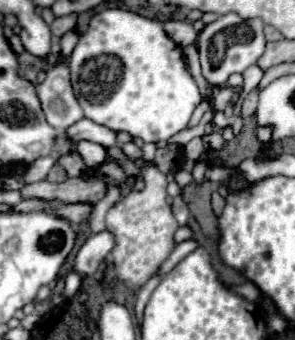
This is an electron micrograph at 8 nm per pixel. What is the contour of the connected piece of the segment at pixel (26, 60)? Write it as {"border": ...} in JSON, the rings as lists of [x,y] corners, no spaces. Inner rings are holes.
{"border":[[[22,52],[18,56],[18,60],[20,60],[20,76],[24,76],[24,78],[28,78],[28,80],[34,82],[36,74],[44,68],[44,62],[40,58],[32,56],[30,52]]]}

